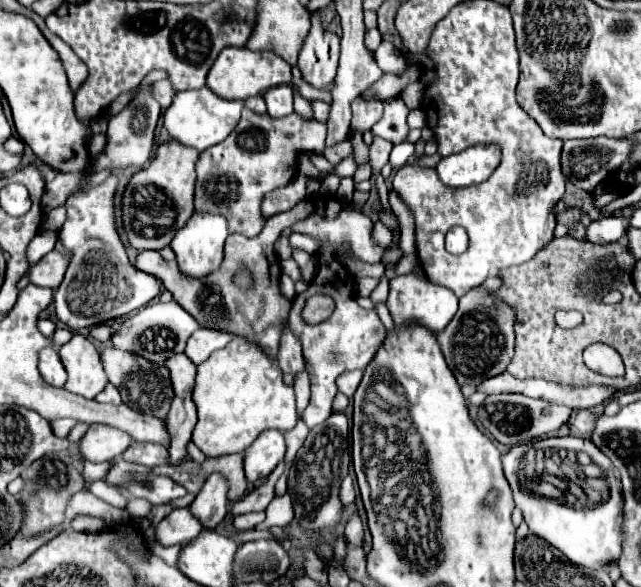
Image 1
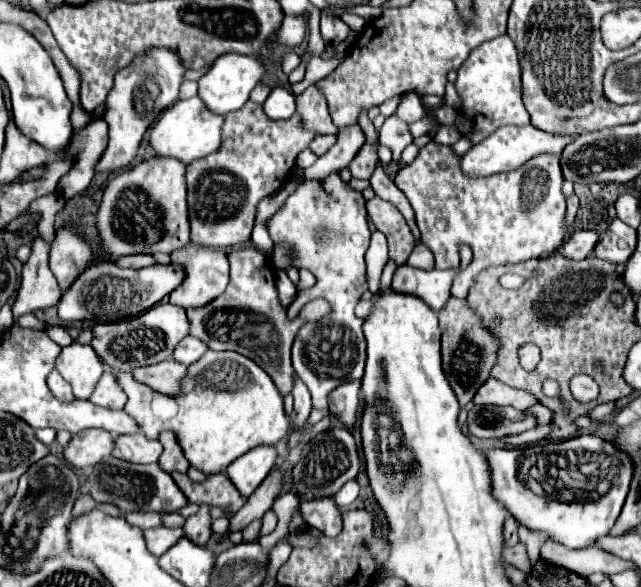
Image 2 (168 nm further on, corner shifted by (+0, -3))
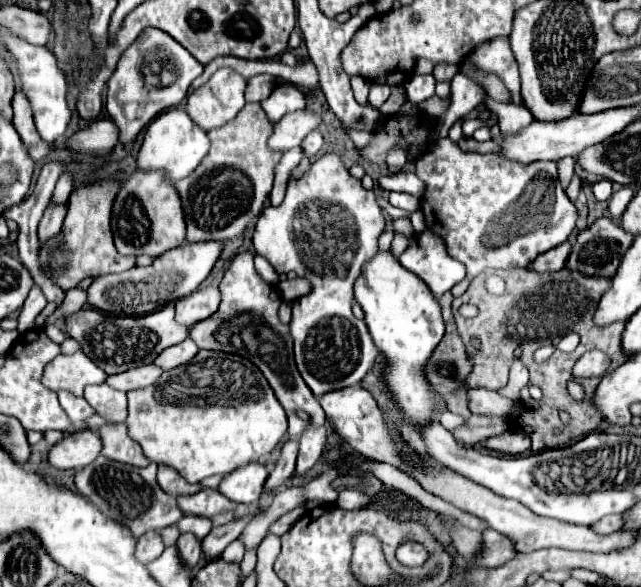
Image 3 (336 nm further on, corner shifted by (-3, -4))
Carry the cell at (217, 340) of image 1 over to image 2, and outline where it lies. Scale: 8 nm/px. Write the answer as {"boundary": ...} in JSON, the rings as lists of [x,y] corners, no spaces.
{"boundary":[[[186,336],[186,340],[182,340],[182,344],[178,344],[178,348],[174,350],[174,358],[186,366],[198,362],[202,358],[202,354],[208,350],[208,346],[194,338],[194,336]]]}

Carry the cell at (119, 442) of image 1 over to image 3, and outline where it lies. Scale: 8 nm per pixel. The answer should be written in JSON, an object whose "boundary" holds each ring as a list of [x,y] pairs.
{"boundary":[[[79,429],[71,435],[65,435],[59,443],[49,449],[47,461],[57,469],[83,469],[93,463],[101,453],[101,439],[91,429]]]}

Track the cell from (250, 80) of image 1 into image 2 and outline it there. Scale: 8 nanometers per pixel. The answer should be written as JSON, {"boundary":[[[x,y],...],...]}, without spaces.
{"boundary":[[[222,54],[212,68],[198,80],[198,96],[202,98],[202,102],[218,114],[228,114],[232,110],[242,108],[248,98],[250,92],[256,88],[256,84],[262,82],[262,78],[268,74],[268,70],[264,68],[264,64],[260,60],[256,60],[254,56],[240,56],[240,54]]]}

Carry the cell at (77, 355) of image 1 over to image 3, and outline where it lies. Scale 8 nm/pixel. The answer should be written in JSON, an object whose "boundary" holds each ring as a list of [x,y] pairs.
{"boundary":[[[77,351],[73,355],[57,355],[51,363],[47,363],[41,383],[51,391],[69,391],[77,397],[83,397],[83,387],[93,383],[103,383],[105,373],[85,357],[85,353]]]}

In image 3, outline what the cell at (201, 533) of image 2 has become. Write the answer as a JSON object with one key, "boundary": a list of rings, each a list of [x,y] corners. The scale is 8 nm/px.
{"boundary":[[[183,533],[177,539],[177,551],[179,551],[181,563],[189,569],[193,569],[201,559],[201,543],[195,539],[193,533]]]}

